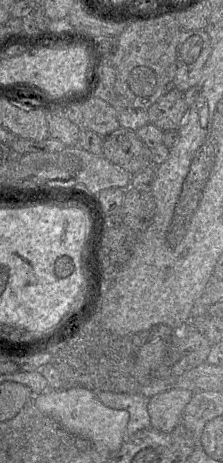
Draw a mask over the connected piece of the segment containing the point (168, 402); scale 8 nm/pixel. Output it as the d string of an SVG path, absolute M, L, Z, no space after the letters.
M171 389L149 399L150 427L161 432L172 432L182 423L182 412L193 392L186 389Z

